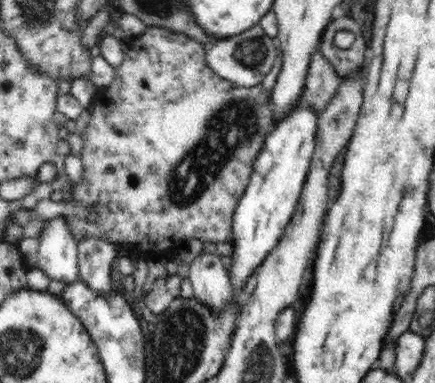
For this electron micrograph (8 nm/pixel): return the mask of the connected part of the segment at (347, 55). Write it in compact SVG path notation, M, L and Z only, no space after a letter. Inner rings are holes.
M349 17L337 20L331 20L319 40L319 49L321 54L330 62L336 73L343 78L355 70L363 67L365 64L365 49L367 48L363 39L361 26ZM339 30L350 30L357 36L357 46L341 49L335 45L333 38Z

